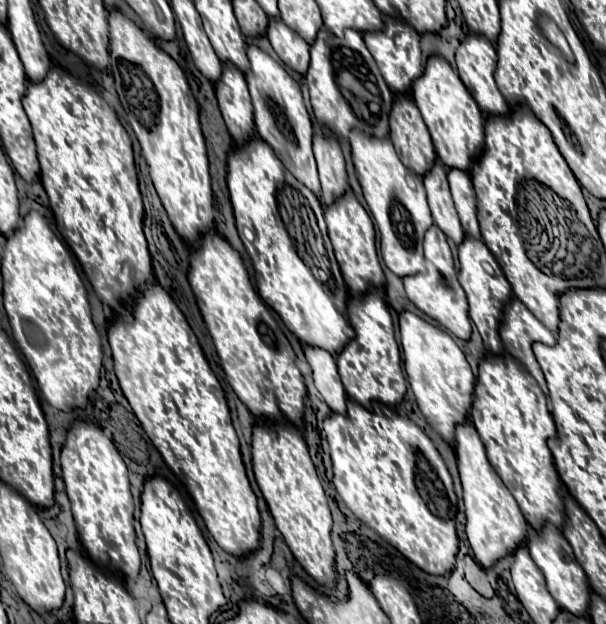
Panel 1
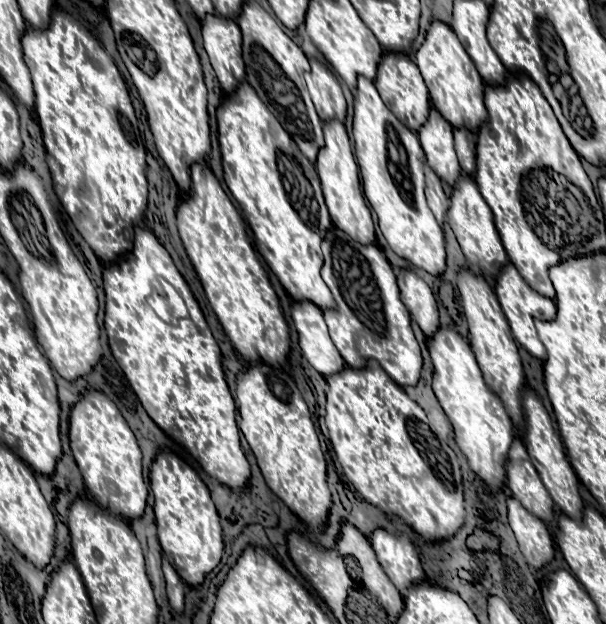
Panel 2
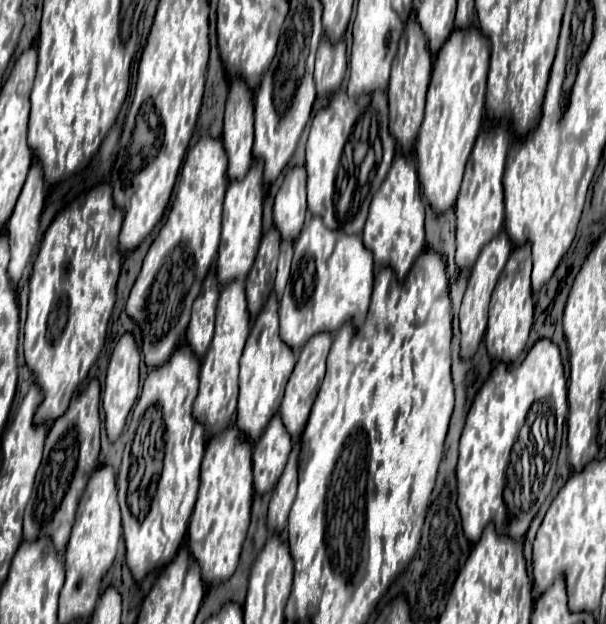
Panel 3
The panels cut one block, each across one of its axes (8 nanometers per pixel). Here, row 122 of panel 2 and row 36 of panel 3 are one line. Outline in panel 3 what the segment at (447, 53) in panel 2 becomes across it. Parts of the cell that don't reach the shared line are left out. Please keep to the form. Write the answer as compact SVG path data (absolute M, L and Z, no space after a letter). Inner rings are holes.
M476 28L454 30L434 60L426 116L416 142L416 170L422 194L436 214L448 212L458 198L464 168L482 126L488 62L490 42Z

